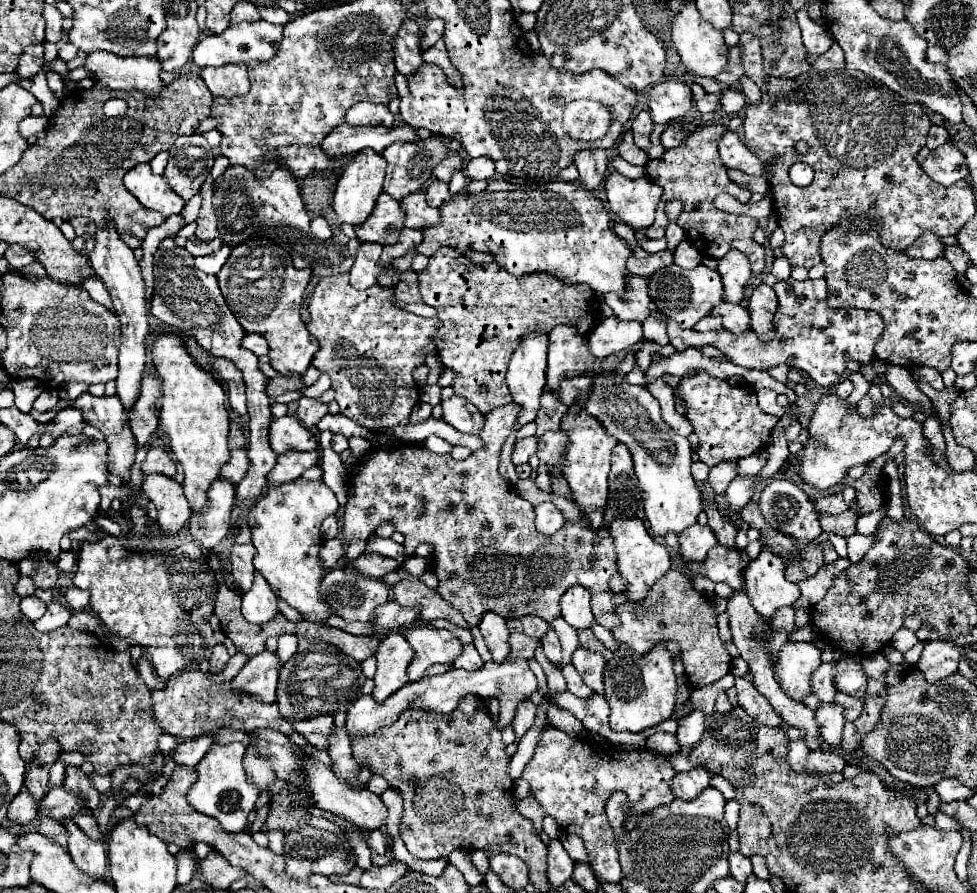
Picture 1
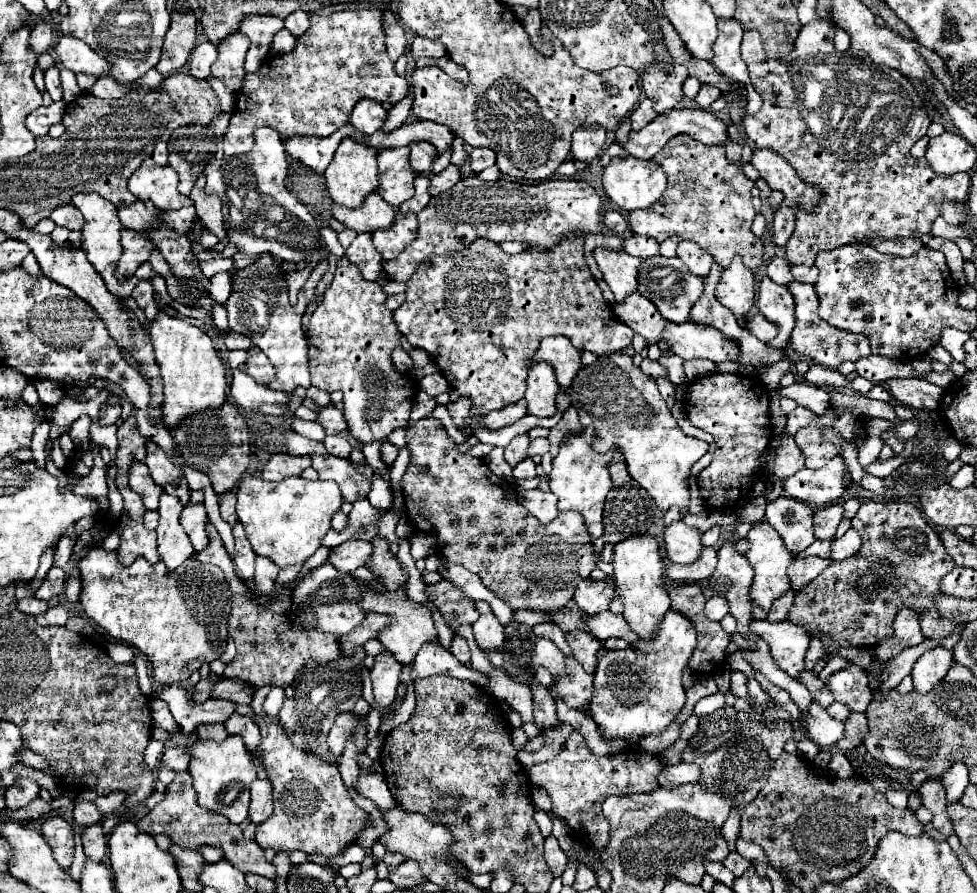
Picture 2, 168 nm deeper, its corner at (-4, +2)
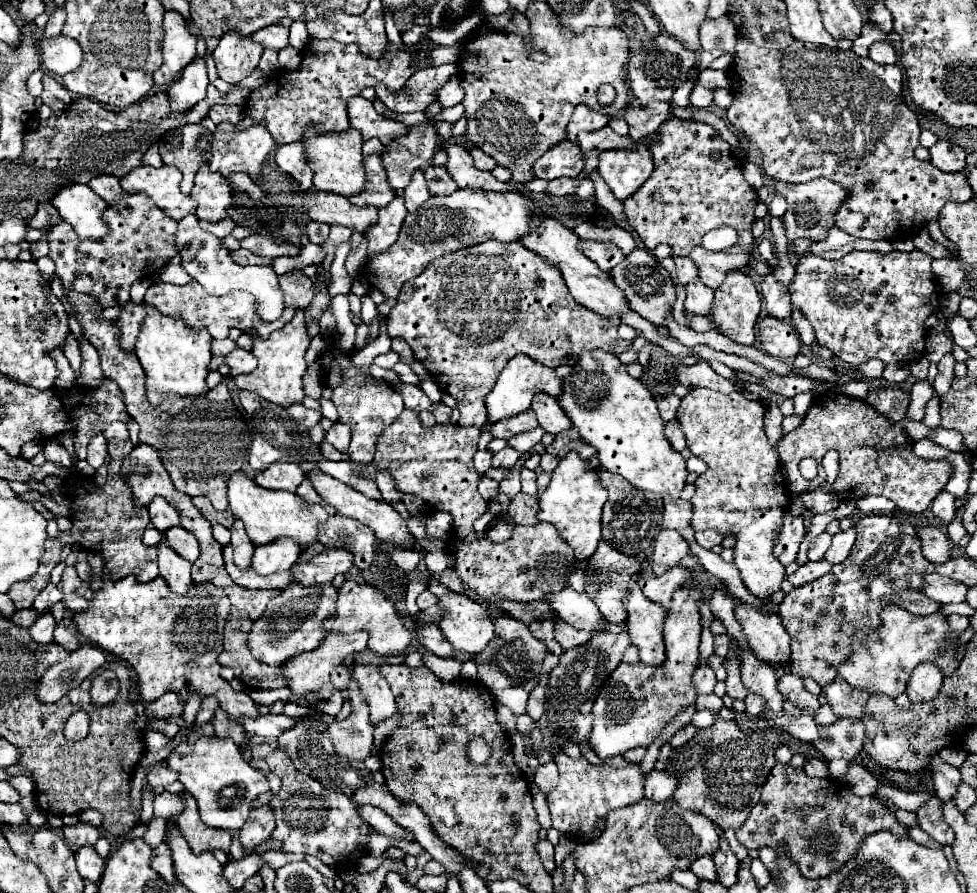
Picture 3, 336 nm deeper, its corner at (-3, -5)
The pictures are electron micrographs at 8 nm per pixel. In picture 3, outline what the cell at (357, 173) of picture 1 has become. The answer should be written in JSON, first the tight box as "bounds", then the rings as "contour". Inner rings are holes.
{"bounds":[302,126,364,196],"contour":[[[308,126],[302,138],[306,150],[306,162],[314,172],[314,186],[318,190],[352,196],[364,186],[364,166],[362,166],[362,134],[354,128],[344,132],[322,132],[318,126]]]}

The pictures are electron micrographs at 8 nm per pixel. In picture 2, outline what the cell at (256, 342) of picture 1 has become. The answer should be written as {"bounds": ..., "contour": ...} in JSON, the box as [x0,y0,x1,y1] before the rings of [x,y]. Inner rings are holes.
{"bounds":[225,331,253,351],"contour":[[[231,331],[227,341],[225,341],[225,345],[227,345],[227,349],[243,349],[243,351],[247,351],[249,347],[253,347],[253,341],[247,335]]]}

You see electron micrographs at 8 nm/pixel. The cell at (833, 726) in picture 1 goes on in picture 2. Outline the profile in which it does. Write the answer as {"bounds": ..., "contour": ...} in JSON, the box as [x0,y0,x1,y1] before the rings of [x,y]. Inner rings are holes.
{"bounds":[807,701,843,747],"contour":[[[817,701],[807,709],[807,733],[809,739],[821,747],[835,745],[843,737],[843,721],[833,719]]]}

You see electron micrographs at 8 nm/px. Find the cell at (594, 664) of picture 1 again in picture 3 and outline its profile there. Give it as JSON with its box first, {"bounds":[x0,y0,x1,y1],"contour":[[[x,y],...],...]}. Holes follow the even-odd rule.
{"bounds":[554,620,592,650],"contour":[[[556,620],[556,624],[554,624],[554,636],[556,636],[558,644],[566,650],[566,648],[580,646],[580,644],[588,642],[592,634],[586,632],[586,630],[576,630],[576,628],[568,626],[568,624],[562,622],[562,620]]]}

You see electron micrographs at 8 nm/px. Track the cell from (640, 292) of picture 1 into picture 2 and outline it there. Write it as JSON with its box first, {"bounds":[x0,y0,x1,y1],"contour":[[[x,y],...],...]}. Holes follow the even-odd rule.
{"bounds":[595,247,641,303],"contour":[[[597,247],[595,259],[617,303],[623,303],[629,293],[637,293],[637,271],[641,265],[637,257],[631,257],[625,251],[619,253],[607,247]]]}

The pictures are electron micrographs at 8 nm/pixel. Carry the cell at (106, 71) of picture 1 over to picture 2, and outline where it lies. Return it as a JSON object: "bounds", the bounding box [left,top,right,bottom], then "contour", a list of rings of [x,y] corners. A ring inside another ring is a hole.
{"bounds":[53,37,111,77],"contour":[[[61,37],[61,41],[53,47],[57,51],[57,59],[61,65],[73,73],[89,73],[95,77],[103,77],[109,73],[111,63],[99,57],[85,41],[75,37]]]}

